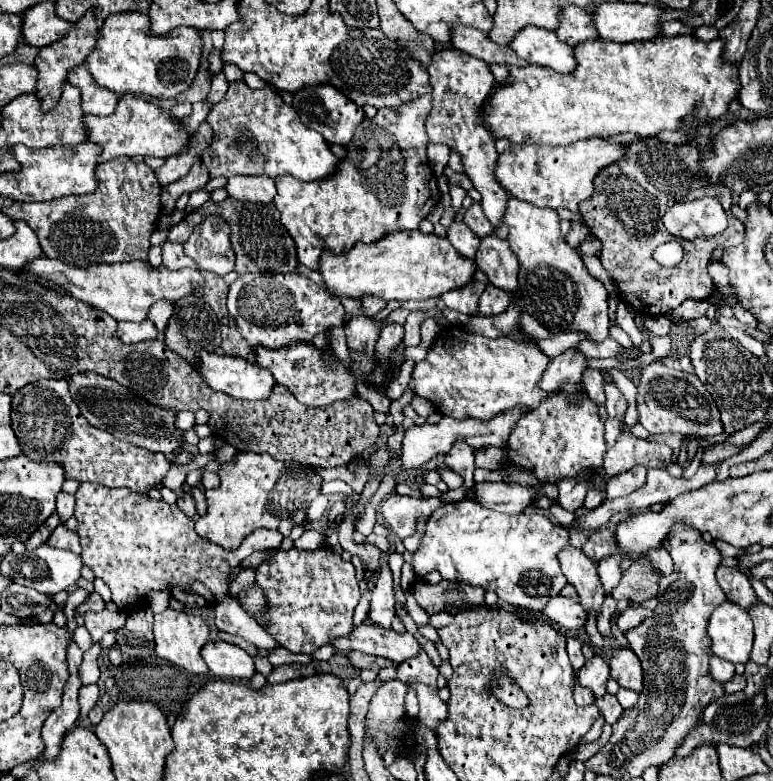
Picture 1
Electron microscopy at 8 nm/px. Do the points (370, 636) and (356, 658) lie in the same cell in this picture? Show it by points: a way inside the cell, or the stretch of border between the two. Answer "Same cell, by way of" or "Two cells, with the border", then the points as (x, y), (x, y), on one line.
Two cells, with the border (348, 654), (351, 651), (368, 653), (369, 655), (385, 657), (385, 659), (394, 661), (397, 665)

